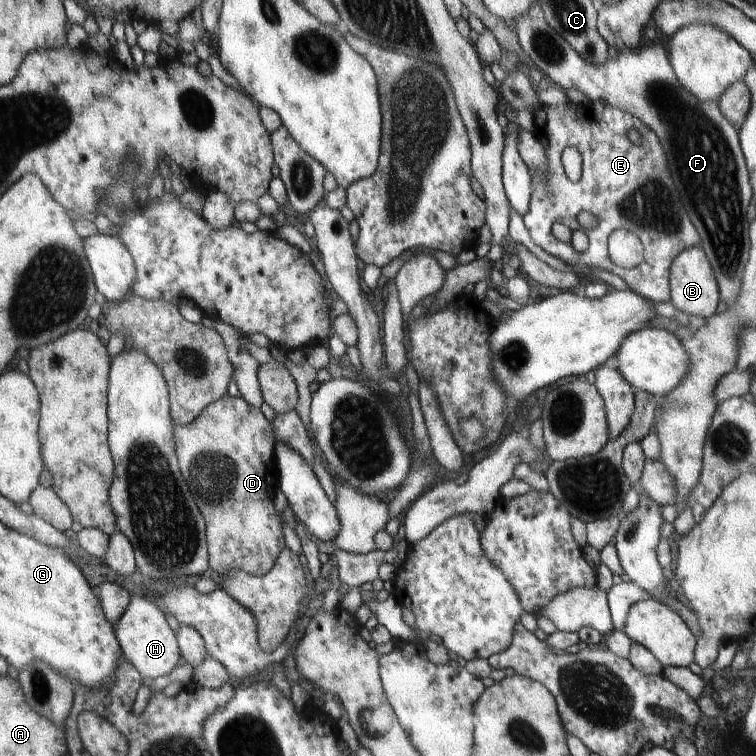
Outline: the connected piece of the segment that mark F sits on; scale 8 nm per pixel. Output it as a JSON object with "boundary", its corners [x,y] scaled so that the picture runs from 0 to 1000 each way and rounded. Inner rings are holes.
{"boundary":[[[710,16],[700,17],[700,21],[687,20],[677,25],[677,38],[690,66],[701,81],[714,90],[726,108],[738,114],[746,122],[751,116],[762,116],[778,127],[780,136],[794,135],[799,140],[819,143],[821,147],[832,148],[836,153],[848,159],[865,177],[869,177],[876,196],[881,198],[884,209],[884,222],[889,230],[889,238],[894,243],[894,251],[899,257],[899,265],[918,296],[918,302],[926,310],[927,323],[937,347],[944,360],[944,368],[950,373],[952,384],[952,397],[960,401],[962,407],[971,402],[971,397],[979,392],[979,376],[981,376],[981,362],[991,343],[992,317],[989,272],[995,265],[996,254],[992,246],[992,233],[987,220],[984,204],[980,197],[978,184],[978,171],[959,153],[955,153],[950,136],[930,136],[923,130],[918,130],[902,111],[897,108],[881,66],[873,58],[847,61],[841,66],[827,63],[820,67],[815,77],[806,77],[799,85],[778,85],[762,69],[754,58],[733,42],[722,28]]]}

